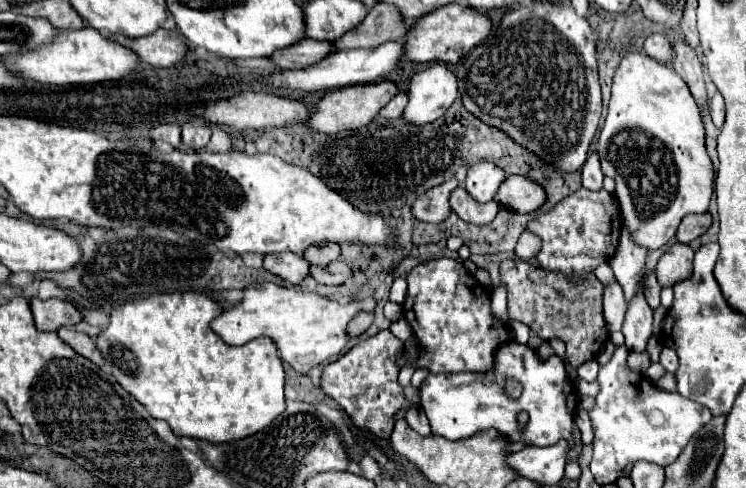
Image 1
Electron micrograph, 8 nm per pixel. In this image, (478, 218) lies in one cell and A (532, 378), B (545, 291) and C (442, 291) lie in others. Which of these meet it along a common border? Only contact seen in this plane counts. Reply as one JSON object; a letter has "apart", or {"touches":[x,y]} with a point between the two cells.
{"A":"apart","B":"apart","C":"apart"}

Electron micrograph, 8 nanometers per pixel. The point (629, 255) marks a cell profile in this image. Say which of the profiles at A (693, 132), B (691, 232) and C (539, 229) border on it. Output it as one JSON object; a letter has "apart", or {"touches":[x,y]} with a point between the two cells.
{"A":{"touches":[632,236]},"B":"apart","C":{"touches":[618,240]}}

